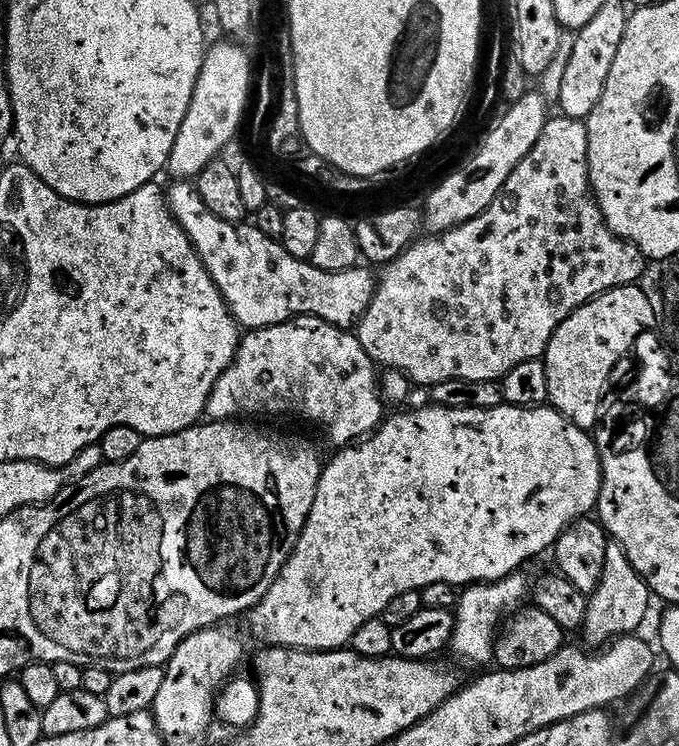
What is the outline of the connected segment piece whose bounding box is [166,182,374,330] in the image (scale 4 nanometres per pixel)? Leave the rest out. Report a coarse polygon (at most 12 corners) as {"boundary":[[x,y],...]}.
{"boundary":[[195,183],[168,206],[241,329],[317,316],[348,330],[367,267],[318,270],[218,218]]}

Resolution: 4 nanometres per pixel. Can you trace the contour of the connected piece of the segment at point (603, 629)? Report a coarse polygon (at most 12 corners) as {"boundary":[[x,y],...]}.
{"boundary":[[618,542],[587,601],[592,650],[635,633],[651,588]]}

